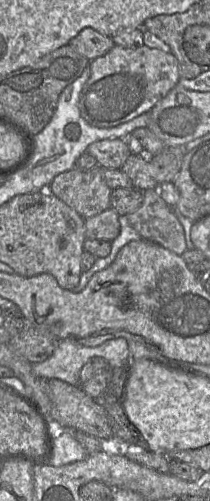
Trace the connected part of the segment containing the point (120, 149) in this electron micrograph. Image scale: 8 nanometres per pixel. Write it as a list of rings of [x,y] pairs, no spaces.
[[[104,139],[90,144],[87,153],[92,155],[104,169],[120,169],[133,152],[133,143],[128,139]]]

